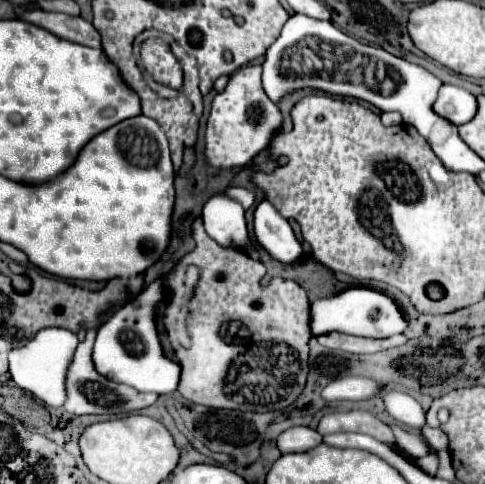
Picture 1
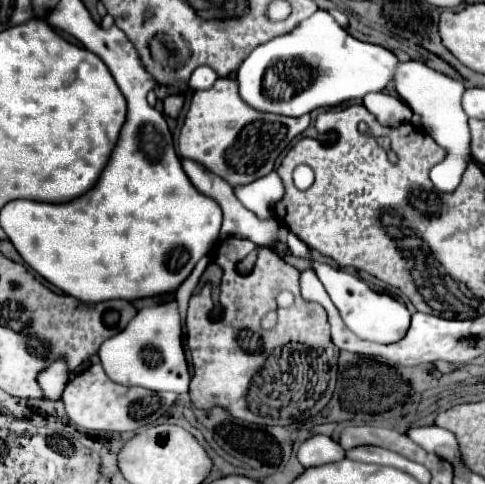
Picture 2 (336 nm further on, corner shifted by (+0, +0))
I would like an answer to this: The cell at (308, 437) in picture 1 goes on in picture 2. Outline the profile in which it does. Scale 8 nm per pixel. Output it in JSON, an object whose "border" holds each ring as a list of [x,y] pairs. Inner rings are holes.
{"border":[[[312,435],[298,449],[298,461],[304,467],[316,467],[340,459],[344,459],[344,449],[332,437],[326,435]]]}

